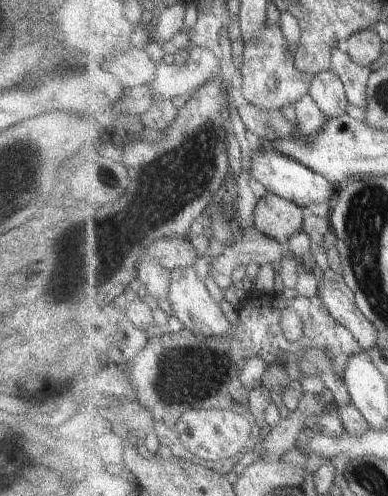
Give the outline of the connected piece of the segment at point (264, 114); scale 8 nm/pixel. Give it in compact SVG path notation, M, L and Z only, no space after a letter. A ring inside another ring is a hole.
M241 104L239 112L247 131L257 134L265 142L293 136L298 127L298 122L290 122L282 109L268 111L253 104Z

